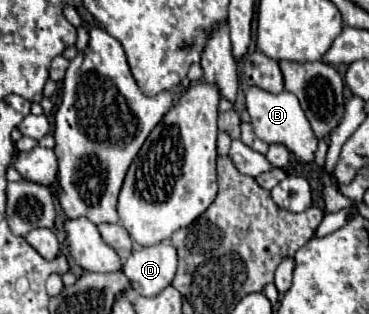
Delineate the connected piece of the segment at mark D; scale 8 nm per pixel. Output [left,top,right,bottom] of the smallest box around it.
[124,241,176,297]

